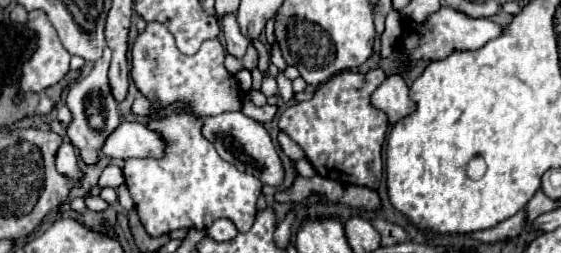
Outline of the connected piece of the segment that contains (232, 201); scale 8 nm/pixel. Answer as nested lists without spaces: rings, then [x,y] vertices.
[[[154,21],[148,23],[144,33],[138,33],[134,47],[132,47],[132,81],[138,87],[138,91],[152,103],[150,115],[156,113],[158,109],[170,107],[172,103],[184,103],[184,109],[180,113],[172,113],[164,119],[150,119],[146,123],[148,129],[160,133],[164,139],[164,155],[160,159],[126,159],[124,165],[124,177],[128,191],[134,199],[134,209],[140,217],[140,223],[144,231],[150,237],[160,237],[168,235],[170,231],[176,229],[208,229],[216,219],[230,219],[240,233],[246,233],[256,217],[256,201],[262,191],[262,181],[256,179],[254,175],[246,175],[226,163],[214,149],[214,145],[202,135],[202,119],[210,115],[220,115],[224,111],[242,111],[242,89],[232,81],[226,67],[224,67],[224,47],[218,39],[208,39],[202,43],[200,51],[192,57],[184,55],[178,51],[174,43],[174,35],[168,31],[166,25]]]

